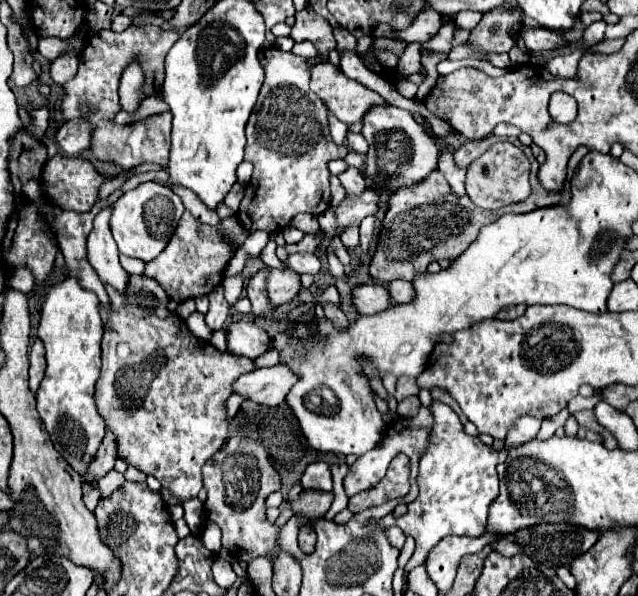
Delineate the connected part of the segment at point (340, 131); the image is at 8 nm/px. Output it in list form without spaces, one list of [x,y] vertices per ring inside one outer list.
[[[329,113],[329,125],[331,125],[331,137],[335,143],[345,143],[345,137],[347,137],[347,125],[337,121],[333,117],[333,113]]]

